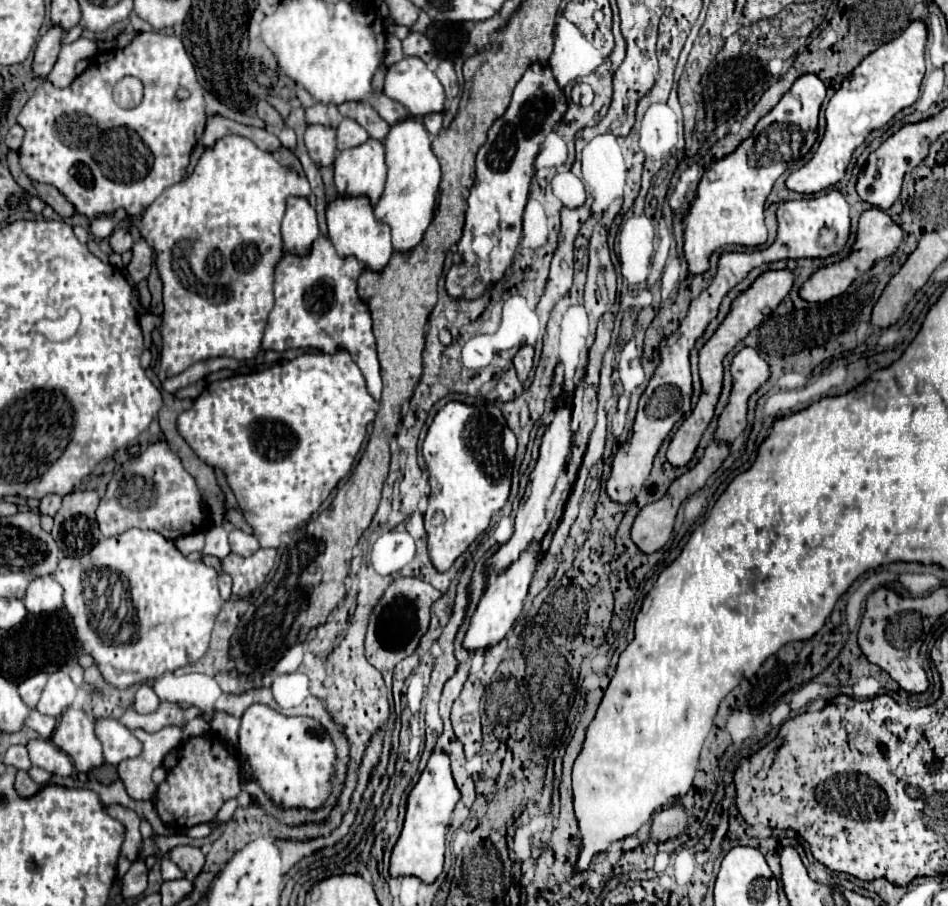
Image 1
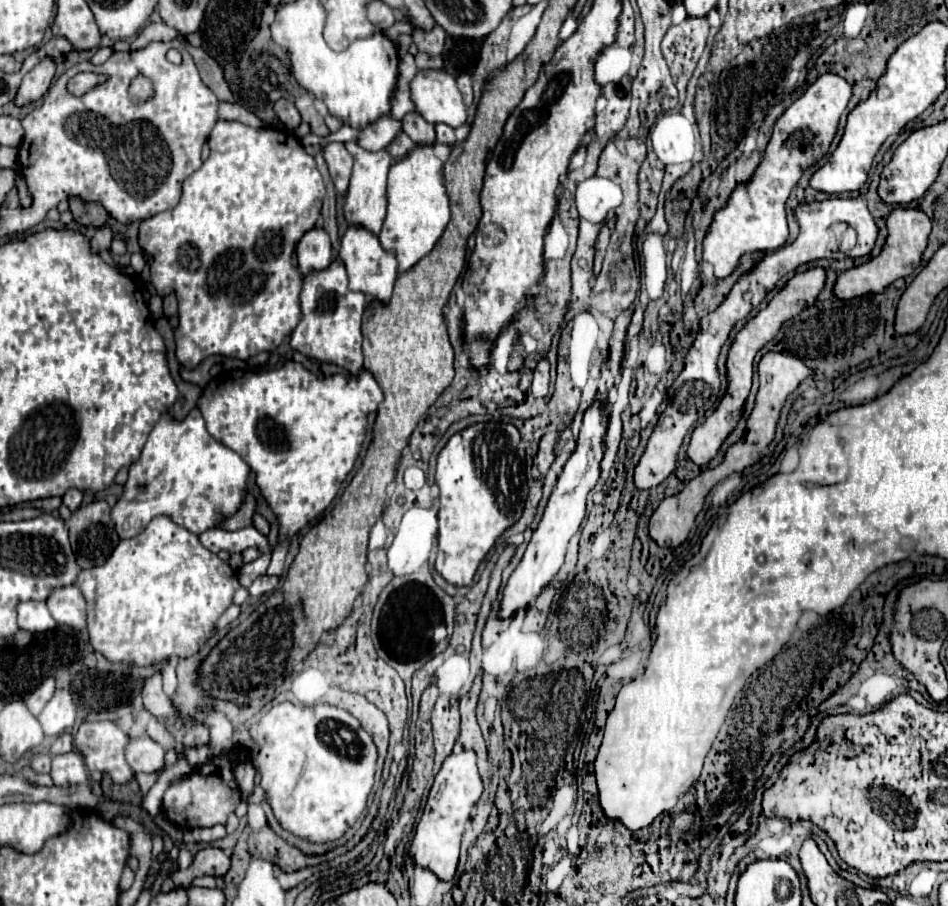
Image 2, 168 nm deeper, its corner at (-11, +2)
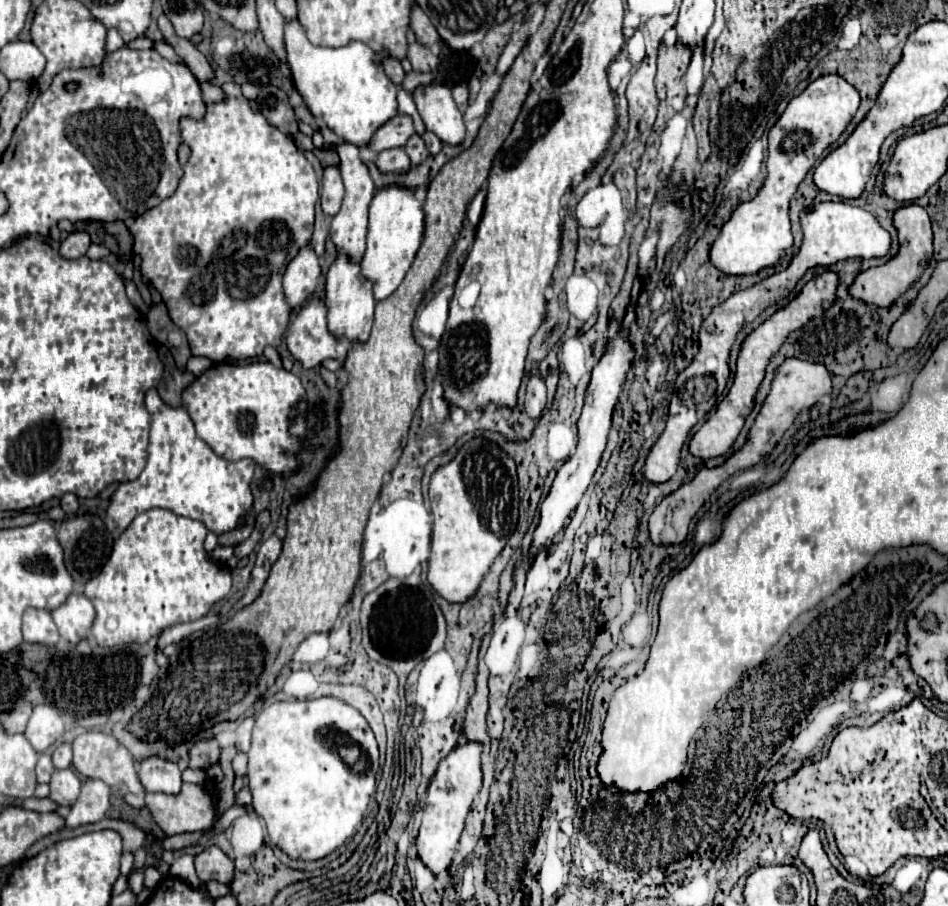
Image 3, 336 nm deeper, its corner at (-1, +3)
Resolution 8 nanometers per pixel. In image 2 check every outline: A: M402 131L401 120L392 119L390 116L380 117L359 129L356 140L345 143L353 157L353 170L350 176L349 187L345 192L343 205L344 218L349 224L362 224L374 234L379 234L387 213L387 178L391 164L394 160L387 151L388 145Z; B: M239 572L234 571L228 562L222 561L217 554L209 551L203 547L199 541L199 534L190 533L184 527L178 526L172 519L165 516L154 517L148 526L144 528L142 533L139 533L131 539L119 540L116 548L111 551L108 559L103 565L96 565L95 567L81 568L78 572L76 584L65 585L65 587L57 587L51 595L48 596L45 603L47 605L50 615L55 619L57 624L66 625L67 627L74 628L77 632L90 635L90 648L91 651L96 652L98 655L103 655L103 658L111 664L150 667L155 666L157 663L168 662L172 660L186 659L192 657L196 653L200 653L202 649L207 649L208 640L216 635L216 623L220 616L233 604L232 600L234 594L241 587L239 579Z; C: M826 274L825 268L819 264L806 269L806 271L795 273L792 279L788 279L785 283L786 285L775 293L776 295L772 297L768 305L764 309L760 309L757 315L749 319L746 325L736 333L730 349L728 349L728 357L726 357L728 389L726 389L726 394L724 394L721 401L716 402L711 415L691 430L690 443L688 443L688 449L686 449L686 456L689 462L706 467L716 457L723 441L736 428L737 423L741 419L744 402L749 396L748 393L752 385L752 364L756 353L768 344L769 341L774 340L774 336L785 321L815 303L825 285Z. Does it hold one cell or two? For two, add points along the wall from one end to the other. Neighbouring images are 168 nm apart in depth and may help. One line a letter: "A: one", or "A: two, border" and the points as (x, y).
A: two, border (356, 140), (359, 146), (367, 150), (386, 149)
B: two, border (76, 584), (86, 605), (85, 631)
C: one

